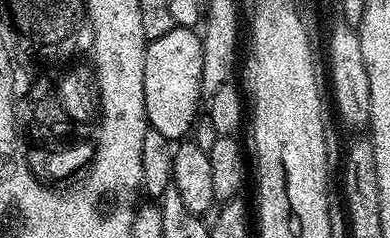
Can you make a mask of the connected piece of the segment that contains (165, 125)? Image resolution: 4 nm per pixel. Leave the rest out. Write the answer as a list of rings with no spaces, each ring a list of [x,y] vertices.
[[[176,27],[165,31],[161,39],[148,41],[145,51],[145,111],[147,112],[147,124],[150,128],[161,131],[165,139],[172,143],[179,143],[183,137],[195,125],[195,116],[201,113],[201,63],[203,62],[203,39],[195,29]]]

